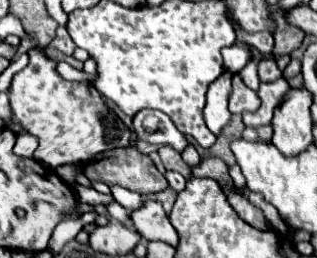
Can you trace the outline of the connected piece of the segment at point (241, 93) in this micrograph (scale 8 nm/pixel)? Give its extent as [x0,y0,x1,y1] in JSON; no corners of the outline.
[230,73,260,115]

